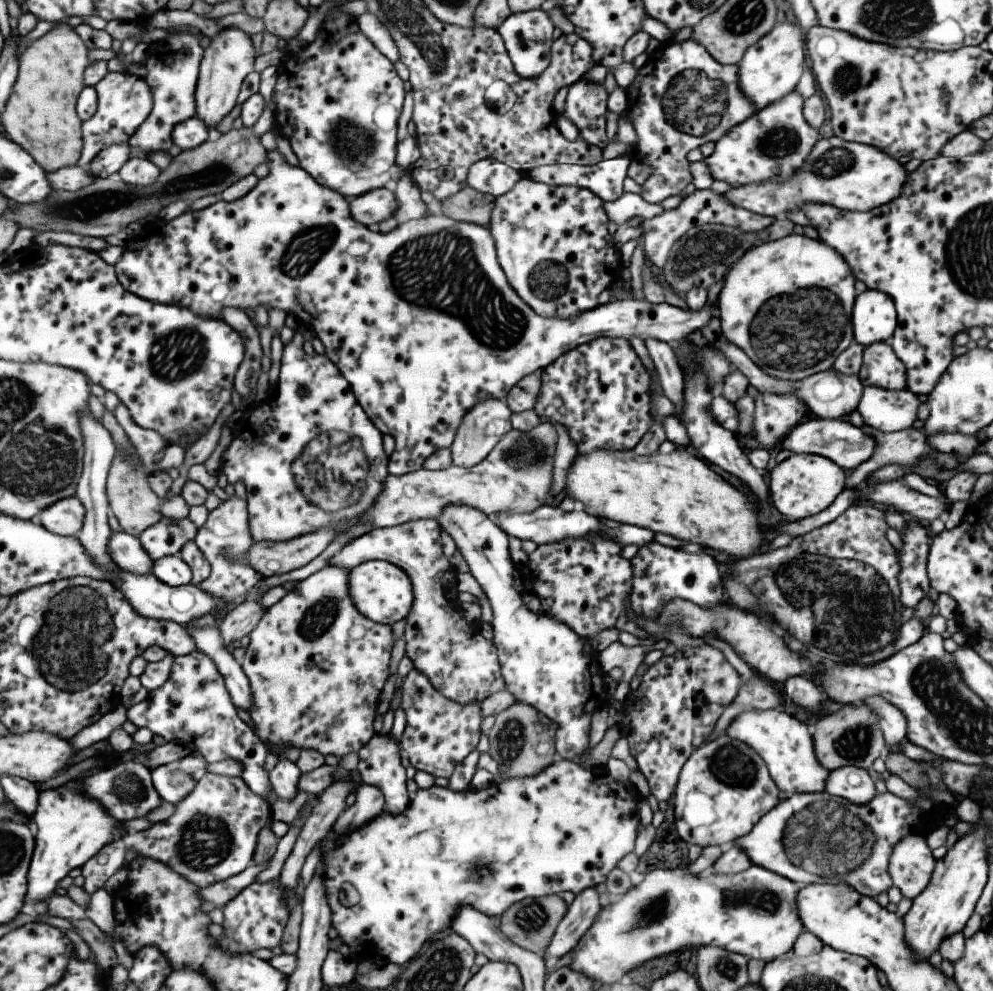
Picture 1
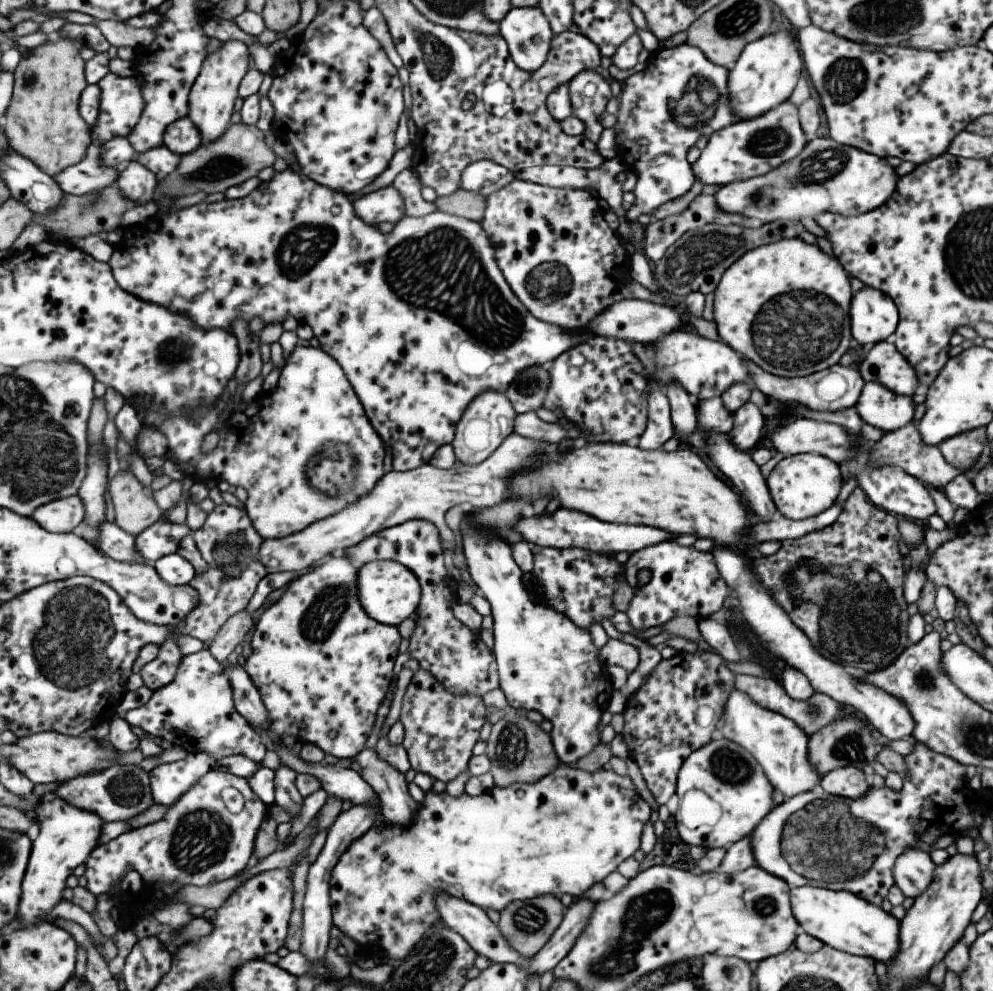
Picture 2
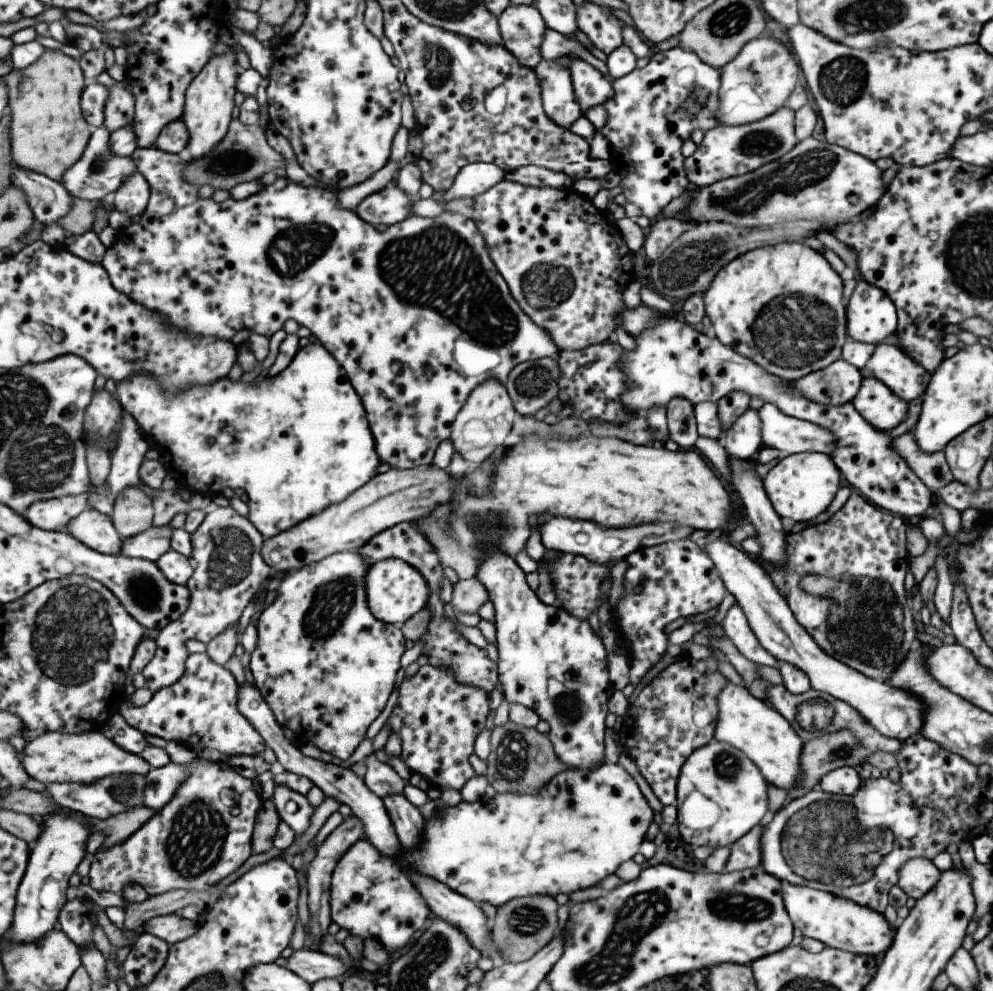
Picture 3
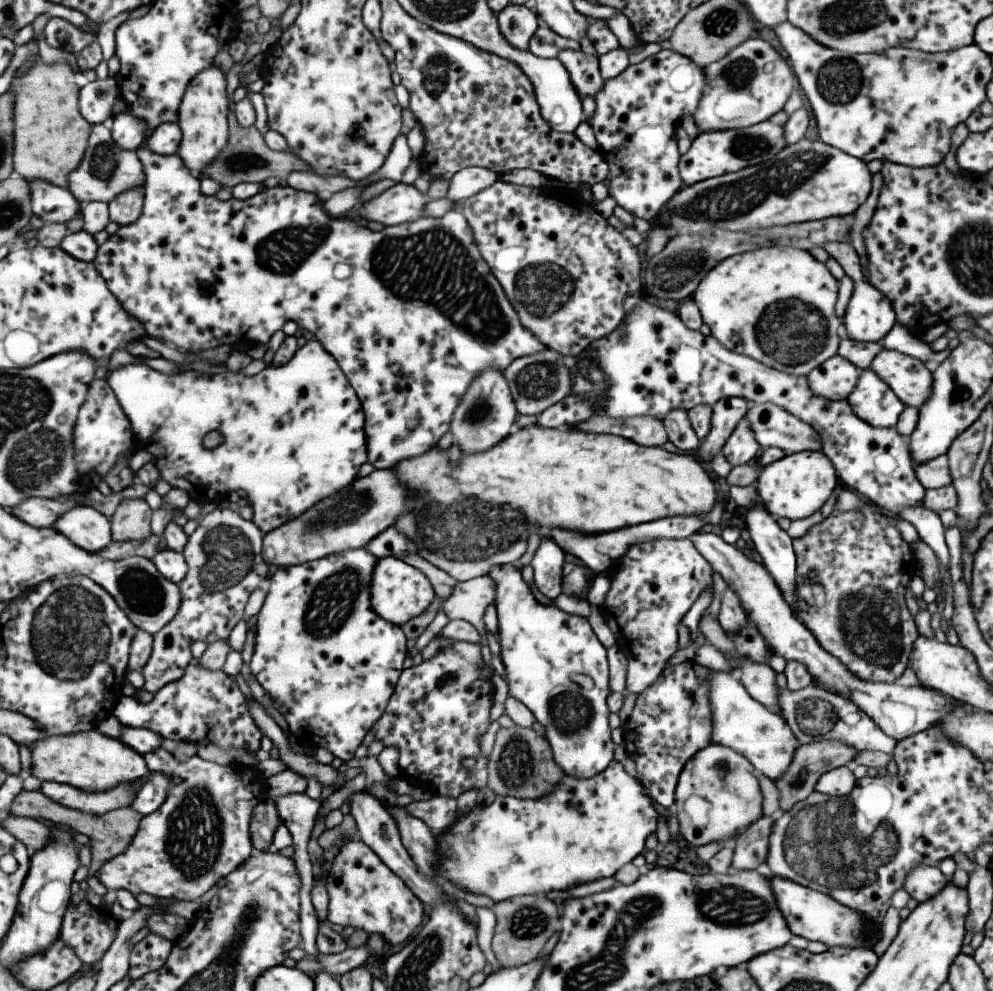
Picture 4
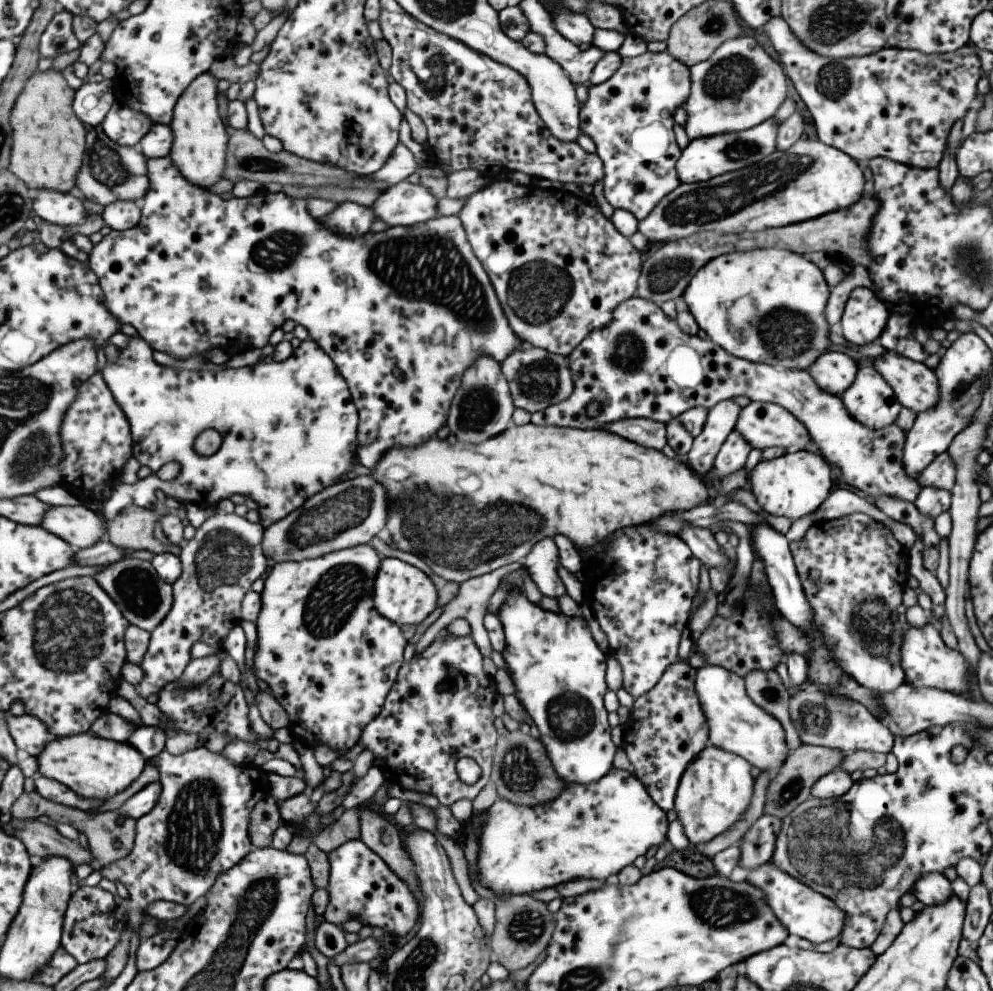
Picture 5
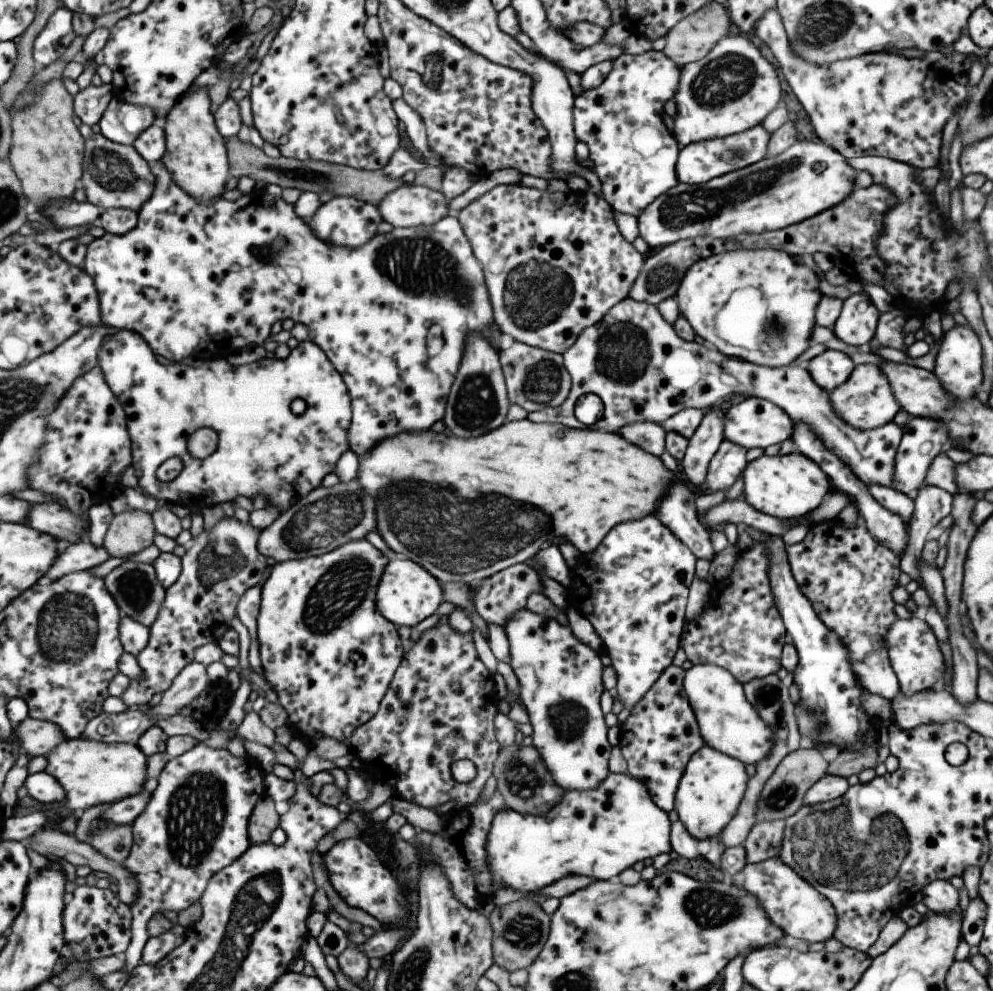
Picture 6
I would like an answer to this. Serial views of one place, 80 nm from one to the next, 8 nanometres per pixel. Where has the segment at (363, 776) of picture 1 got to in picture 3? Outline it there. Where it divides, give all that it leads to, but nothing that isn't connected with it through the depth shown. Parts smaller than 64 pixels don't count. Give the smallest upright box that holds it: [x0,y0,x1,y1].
[380,793,424,850]

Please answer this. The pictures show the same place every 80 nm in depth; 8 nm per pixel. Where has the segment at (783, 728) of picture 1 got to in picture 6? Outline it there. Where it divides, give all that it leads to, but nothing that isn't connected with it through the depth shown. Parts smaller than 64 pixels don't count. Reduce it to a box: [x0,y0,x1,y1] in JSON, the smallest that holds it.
[682,665,772,765]

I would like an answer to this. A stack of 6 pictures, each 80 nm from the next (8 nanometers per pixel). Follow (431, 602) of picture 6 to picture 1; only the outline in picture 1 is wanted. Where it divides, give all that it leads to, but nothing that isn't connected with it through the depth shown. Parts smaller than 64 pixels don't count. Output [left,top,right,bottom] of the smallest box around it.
[346,561,412,626]

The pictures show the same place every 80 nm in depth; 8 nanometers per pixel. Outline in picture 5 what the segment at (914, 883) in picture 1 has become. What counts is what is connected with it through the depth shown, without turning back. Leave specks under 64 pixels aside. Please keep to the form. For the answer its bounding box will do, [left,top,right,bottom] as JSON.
[911,872,952,907]

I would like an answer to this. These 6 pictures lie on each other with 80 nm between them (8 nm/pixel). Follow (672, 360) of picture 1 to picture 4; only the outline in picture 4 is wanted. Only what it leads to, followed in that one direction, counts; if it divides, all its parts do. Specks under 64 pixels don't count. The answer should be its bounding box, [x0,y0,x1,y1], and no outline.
[661,408,700,453]

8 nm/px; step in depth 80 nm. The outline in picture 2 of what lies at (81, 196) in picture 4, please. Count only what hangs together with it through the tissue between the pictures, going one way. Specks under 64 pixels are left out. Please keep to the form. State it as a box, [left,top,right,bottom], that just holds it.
[55,141,119,195]

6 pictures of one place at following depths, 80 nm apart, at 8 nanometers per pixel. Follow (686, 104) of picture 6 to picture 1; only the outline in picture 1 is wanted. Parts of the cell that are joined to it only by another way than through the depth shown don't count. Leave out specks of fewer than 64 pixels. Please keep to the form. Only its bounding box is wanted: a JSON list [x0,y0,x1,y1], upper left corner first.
[737,22,807,112]

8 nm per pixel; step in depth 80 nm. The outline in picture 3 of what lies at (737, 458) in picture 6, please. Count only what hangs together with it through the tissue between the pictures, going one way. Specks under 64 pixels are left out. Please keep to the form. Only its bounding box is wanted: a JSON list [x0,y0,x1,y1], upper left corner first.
[720,407,762,461]

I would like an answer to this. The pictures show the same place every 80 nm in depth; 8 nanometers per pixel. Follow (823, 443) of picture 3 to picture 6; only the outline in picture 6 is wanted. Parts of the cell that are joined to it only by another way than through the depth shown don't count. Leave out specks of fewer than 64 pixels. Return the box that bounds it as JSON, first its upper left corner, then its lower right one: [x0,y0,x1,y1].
[724,397,794,448]

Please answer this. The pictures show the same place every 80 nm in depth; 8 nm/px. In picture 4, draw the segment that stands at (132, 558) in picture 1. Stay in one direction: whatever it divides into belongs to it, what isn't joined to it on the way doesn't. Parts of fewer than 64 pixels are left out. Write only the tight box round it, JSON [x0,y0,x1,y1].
[54,506,113,553]

